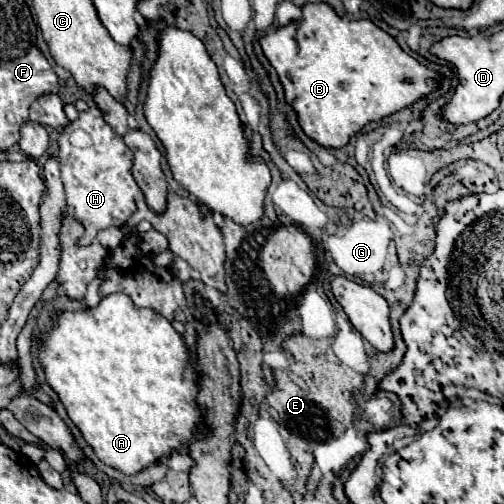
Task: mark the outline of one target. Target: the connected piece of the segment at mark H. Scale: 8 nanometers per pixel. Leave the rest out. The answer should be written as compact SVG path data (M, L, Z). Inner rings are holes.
M90 105L86 111L80 113L80 117L70 123L58 139L60 145L60 165L62 165L62 181L66 189L66 205L84 223L84 239L80 239L80 245L90 245L98 231L106 227L122 227L126 219L136 211L136 195L142 193L138 183L132 177L132 151L126 147L124 139L108 127L108 123L102 117L102 111L96 105ZM82 129L90 135L92 145L90 147L74 147L70 143L70 135Z

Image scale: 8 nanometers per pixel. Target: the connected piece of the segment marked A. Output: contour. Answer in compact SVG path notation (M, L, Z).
M112 293L94 309L60 313L56 323L56 329L44 335L40 363L46 371L46 381L58 393L68 417L82 431L100 461L126 475L134 475L160 457L180 451L184 443L194 439L194 429L206 429L204 411L196 403L198 377L190 365L190 353L182 335L168 319L152 309L136 309L124 293Z

